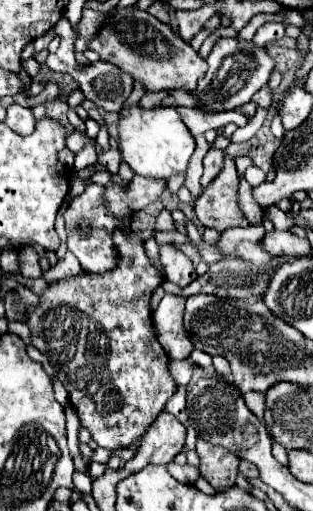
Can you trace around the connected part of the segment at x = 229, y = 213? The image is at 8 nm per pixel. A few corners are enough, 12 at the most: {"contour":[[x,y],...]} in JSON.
{"contour":[[234,159],[194,201],[204,227],[248,225],[236,201]]}

